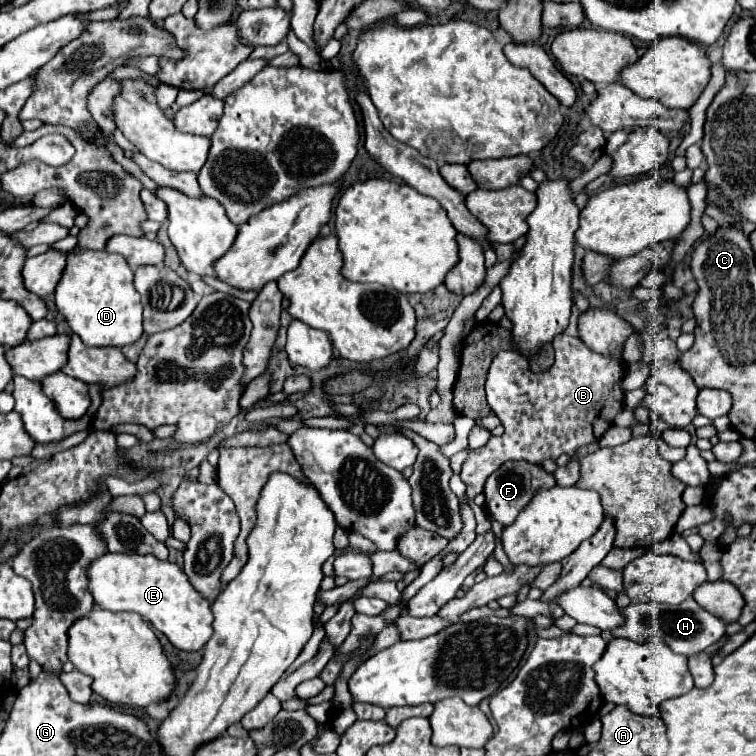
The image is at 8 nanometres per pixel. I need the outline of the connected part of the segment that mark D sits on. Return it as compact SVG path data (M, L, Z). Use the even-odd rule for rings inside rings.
M76 246L66 256L66 268L56 286L56 308L66 318L74 334L82 338L86 346L126 346L142 336L142 304L134 288L134 274L120 254L108 254L104 250L90 250Z

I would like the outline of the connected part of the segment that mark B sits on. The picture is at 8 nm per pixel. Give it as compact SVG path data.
M568 334L556 336L552 340L556 360L546 372L532 372L528 368L528 360L518 352L498 352L492 360L486 380L486 396L490 406L496 414L504 414L504 428L506 432L500 438L490 438L484 448L472 450L462 466L462 482L466 484L466 500L472 500L476 494L482 492L486 478L498 470L508 460L526 460L532 464L542 464L546 458L558 458L566 452L570 458L576 454L576 448L582 444L598 442L602 434L614 426L614 416L622 410L624 392L620 388L622 378L626 376L626 366L618 360L610 360L608 356L600 356L592 352L580 338L572 338Z

